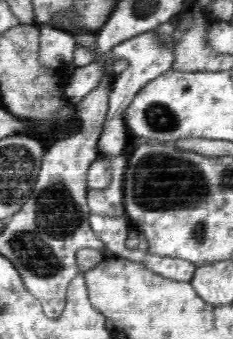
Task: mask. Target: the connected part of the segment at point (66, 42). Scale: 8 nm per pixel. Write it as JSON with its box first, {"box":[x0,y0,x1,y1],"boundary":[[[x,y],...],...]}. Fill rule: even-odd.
{"box":[38,22,78,67],"boundary":[[[48,22],[39,24],[39,27],[38,58],[42,60],[42,65],[58,67],[64,65],[66,60],[74,58],[74,52],[78,46],[70,32],[60,30]]]}

